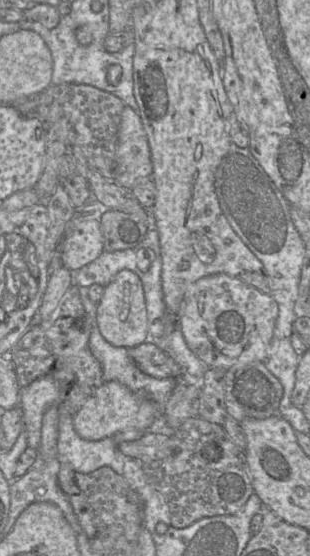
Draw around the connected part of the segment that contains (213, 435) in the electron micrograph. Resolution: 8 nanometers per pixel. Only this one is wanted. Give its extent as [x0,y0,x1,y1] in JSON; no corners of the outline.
[142,416,255,528]

